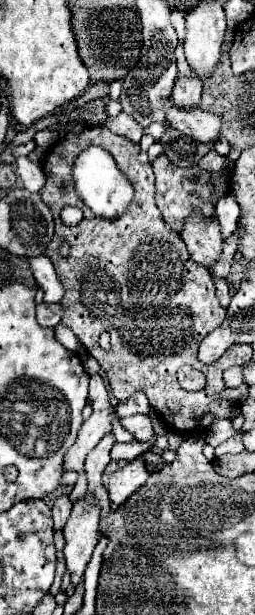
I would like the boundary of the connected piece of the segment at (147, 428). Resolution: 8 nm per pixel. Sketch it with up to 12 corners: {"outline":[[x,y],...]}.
{"outline":[[130,415],[120,419],[122,427],[138,441],[152,437],[148,415]]}

